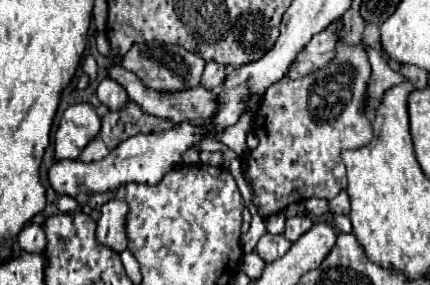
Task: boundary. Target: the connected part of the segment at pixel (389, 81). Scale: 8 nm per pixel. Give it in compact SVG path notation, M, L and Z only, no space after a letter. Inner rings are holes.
M368 48L367 54L370 66L372 66L372 80L370 80L370 86L368 86L368 112L374 112L374 108L378 106L378 102L382 98L382 94L390 86L400 84L404 78L386 64L380 50Z

